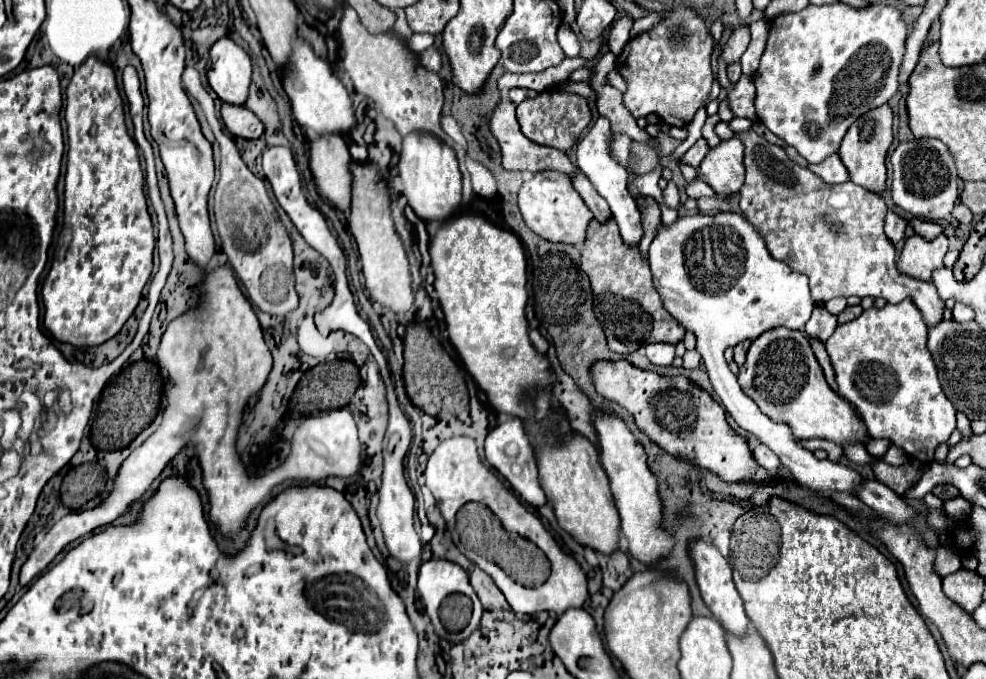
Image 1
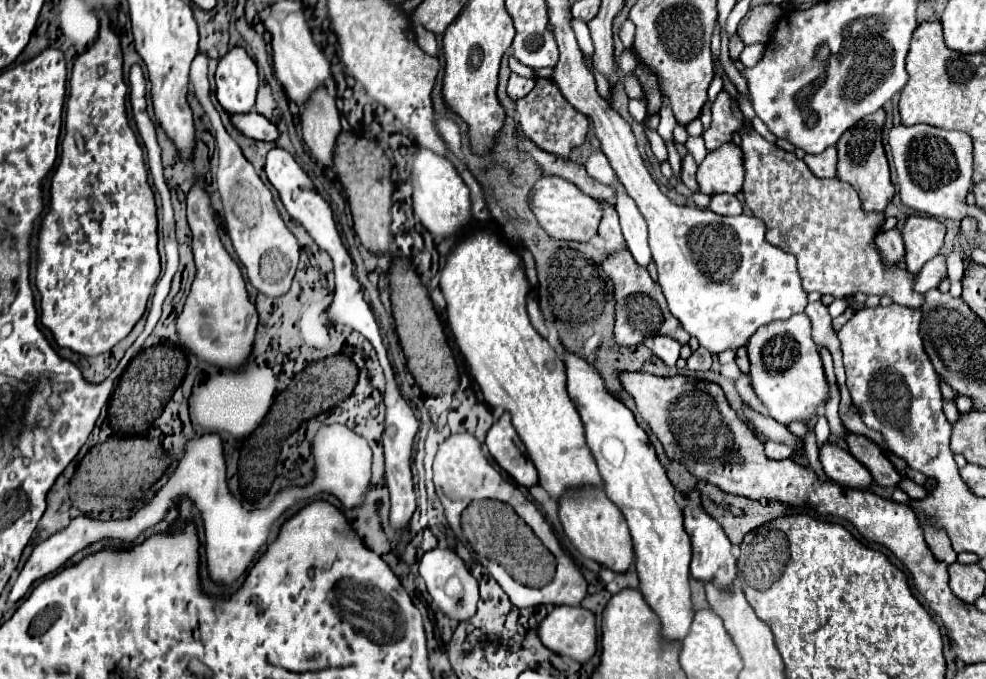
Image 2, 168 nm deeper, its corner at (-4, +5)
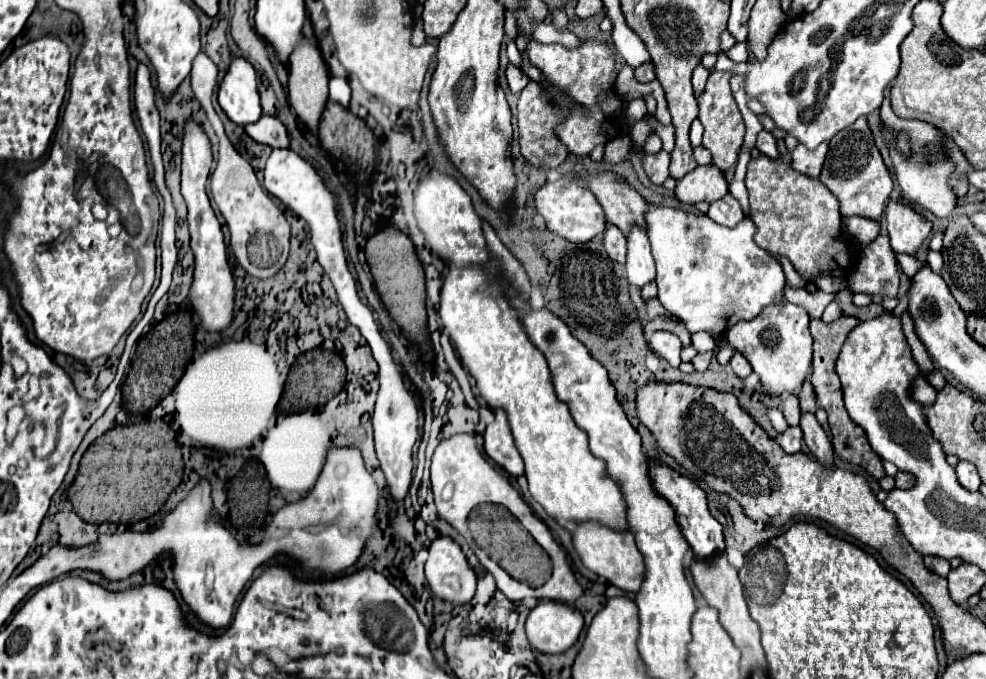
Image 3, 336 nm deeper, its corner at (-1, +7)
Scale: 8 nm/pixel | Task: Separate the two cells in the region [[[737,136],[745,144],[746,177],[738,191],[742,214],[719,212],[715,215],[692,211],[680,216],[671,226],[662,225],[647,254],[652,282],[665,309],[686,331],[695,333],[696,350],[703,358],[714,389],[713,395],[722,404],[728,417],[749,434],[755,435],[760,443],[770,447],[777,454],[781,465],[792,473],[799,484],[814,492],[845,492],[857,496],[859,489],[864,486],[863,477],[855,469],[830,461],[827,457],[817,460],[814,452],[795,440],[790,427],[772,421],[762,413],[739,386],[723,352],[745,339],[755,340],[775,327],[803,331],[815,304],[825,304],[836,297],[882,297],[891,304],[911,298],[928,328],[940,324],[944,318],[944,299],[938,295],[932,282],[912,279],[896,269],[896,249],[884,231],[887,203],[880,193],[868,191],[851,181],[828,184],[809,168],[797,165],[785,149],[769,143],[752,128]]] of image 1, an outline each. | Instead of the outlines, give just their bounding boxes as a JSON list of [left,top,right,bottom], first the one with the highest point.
[[737,128,944,328],[647,211,864,496]]

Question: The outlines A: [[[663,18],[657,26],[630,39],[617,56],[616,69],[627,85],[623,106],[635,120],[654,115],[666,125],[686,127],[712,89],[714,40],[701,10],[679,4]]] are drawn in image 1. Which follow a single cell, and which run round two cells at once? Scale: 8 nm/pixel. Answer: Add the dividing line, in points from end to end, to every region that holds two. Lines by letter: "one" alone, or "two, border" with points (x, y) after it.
A: one

